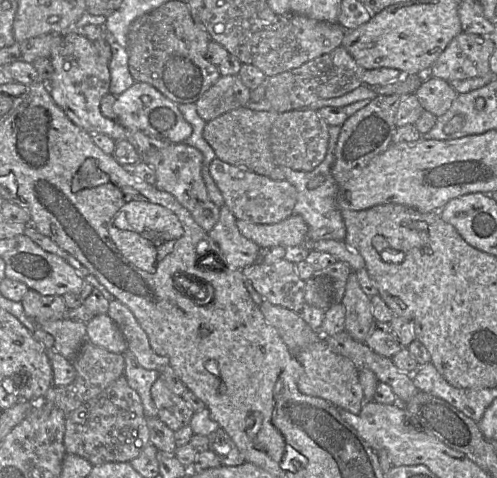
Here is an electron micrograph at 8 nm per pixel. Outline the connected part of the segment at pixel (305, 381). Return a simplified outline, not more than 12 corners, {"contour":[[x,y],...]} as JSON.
{"contour":[[324,337],[295,357],[302,393],[352,414],[367,400],[351,360]]}

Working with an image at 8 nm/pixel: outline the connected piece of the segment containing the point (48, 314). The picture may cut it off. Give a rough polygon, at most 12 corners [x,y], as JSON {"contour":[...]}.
{"contour":[[29,290],[21,304],[37,324],[67,318],[63,296]]}

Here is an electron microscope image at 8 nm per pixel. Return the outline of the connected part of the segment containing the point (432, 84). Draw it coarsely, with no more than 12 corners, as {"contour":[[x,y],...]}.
{"contour":[[426,78],[415,92],[424,111],[436,117],[457,95],[447,80]]}

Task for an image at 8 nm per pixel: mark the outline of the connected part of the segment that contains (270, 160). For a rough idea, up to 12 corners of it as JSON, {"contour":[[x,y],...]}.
{"contour":[[240,107],[210,121],[216,158],[269,176],[279,113]]}

